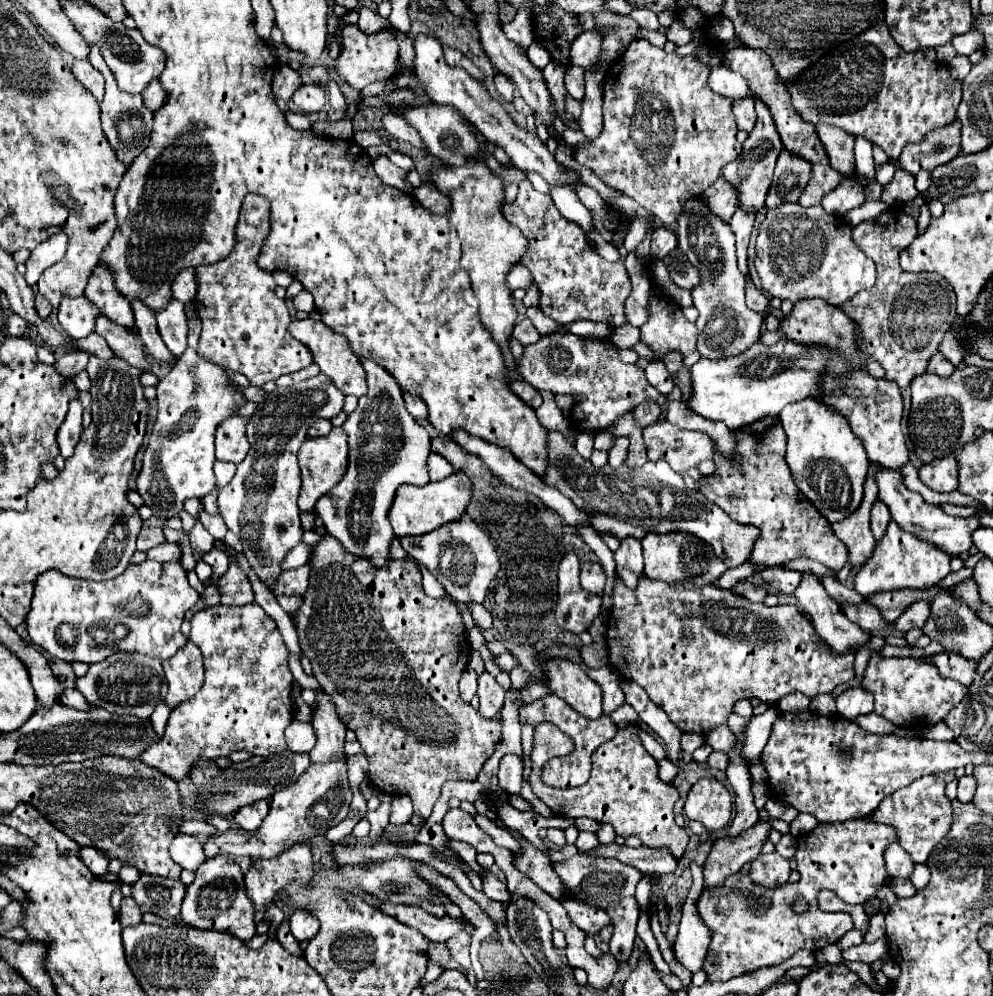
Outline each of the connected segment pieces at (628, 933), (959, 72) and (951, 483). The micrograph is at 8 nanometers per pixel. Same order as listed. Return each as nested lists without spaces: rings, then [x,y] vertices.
[[[625,897],[617,907],[609,909],[611,921],[615,925],[613,937],[609,941],[609,955],[613,955],[619,963],[625,963],[635,945],[635,927],[639,919],[639,907],[635,897]]]
[[[957,55],[957,57],[949,63],[951,77],[953,77],[953,79],[957,79],[957,81],[963,81],[963,79],[967,77],[969,69],[971,69],[971,63],[969,63],[969,59],[967,59],[967,57],[963,57],[963,55]]]
[[[947,455],[919,469],[919,479],[933,491],[955,491],[959,487],[959,467],[955,455]]]

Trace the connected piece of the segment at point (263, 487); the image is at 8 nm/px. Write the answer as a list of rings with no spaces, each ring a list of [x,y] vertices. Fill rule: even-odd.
[[[323,373],[301,381],[291,389],[269,393],[265,401],[257,405],[247,425],[247,437],[251,443],[247,457],[237,465],[235,477],[219,491],[219,515],[227,529],[241,537],[243,555],[267,589],[273,589],[277,577],[283,573],[281,563],[303,537],[297,509],[297,495],[301,489],[297,451],[305,441],[309,425],[319,417],[335,417],[343,409],[343,399],[345,395],[335,387],[331,377]],[[253,523],[261,523],[261,535],[257,539],[253,539]]]

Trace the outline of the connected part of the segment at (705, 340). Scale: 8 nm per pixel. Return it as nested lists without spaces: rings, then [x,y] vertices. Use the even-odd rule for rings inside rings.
[[[689,195],[689,199],[683,201],[681,213],[677,215],[677,239],[679,249],[689,257],[689,261],[699,269],[701,273],[701,285],[699,289],[693,289],[693,305],[699,311],[697,329],[699,329],[699,341],[697,351],[701,357],[707,359],[725,359],[733,355],[741,355],[751,345],[755,345],[761,337],[761,325],[763,315],[749,309],[745,305],[745,279],[741,271],[737,269],[737,255],[735,255],[735,233],[731,231],[731,225],[725,223],[719,215],[715,215],[703,197]],[[721,313],[729,313],[735,321],[733,333],[725,331],[725,341],[711,341],[711,319],[715,319]]]

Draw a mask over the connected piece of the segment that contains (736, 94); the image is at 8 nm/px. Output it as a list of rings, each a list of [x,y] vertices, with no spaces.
[[[725,65],[713,67],[711,75],[709,75],[709,87],[723,95],[723,97],[731,97],[731,99],[747,99],[751,97],[751,89],[745,81],[745,77],[741,73],[735,73],[731,69],[727,69]]]

